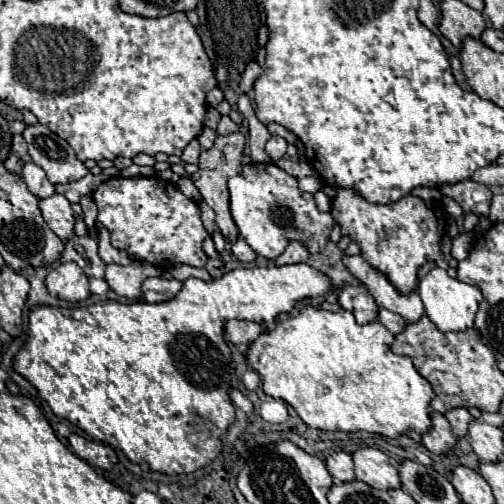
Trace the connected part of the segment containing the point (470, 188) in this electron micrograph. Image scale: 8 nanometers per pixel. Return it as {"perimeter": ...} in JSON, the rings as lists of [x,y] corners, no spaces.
{"perimeter":[[[463,180],[455,184],[445,184],[439,188],[443,196],[453,198],[465,214],[475,212],[481,216],[489,216],[489,206],[493,200],[491,190],[485,184],[477,184],[473,180]]]}

